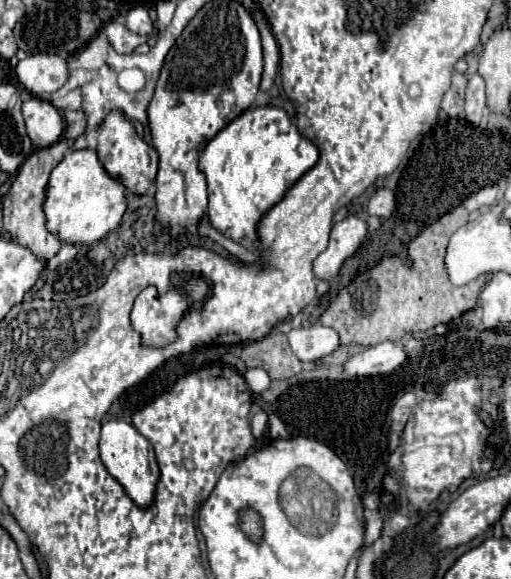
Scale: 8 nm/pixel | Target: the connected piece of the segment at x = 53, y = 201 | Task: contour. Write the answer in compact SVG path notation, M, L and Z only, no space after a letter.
M84 149L84 151L70 151L50 173L48 179L48 195L44 199L44 215L46 215L46 227L50 233L54 233L62 243L70 245L92 245L100 239L104 239L108 233L112 233L126 211L126 197L124 197L124 185L110 177L102 163L98 161L96 151Z

